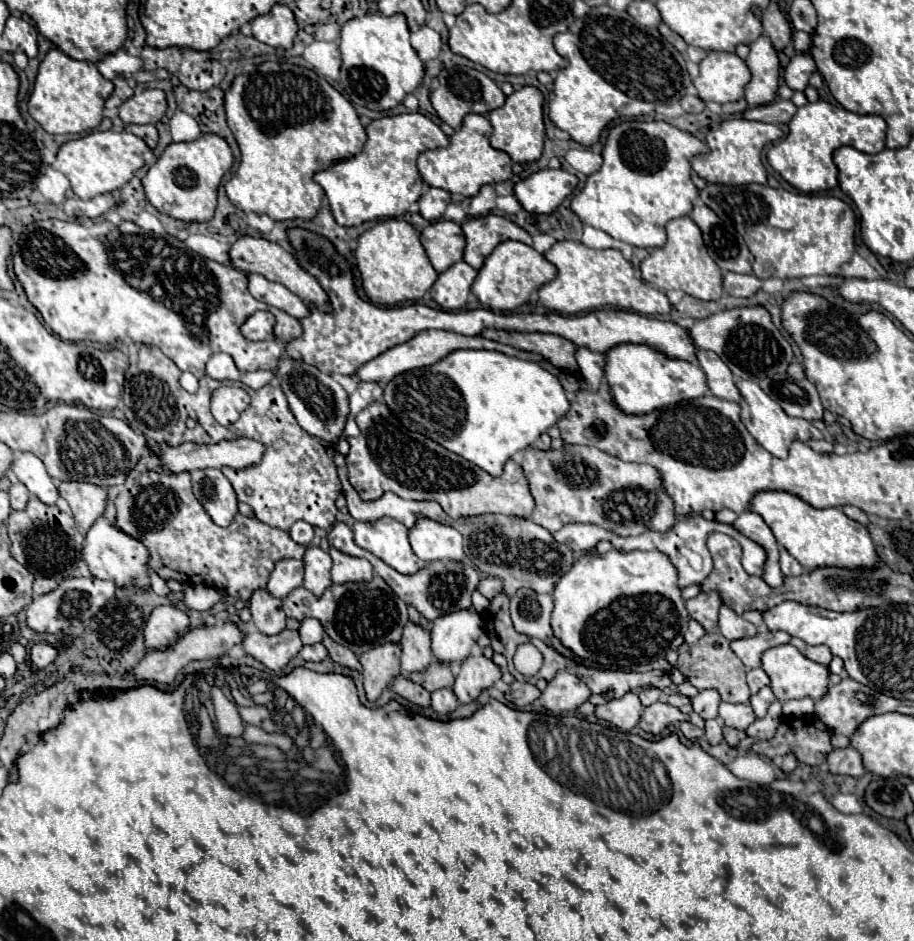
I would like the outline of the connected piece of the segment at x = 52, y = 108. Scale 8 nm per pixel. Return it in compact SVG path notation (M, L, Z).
M50 49L40 63L34 91L28 101L28 111L48 133L84 133L100 125L104 101L112 95L112 91L114 83L104 79L94 63L74 61L60 49Z

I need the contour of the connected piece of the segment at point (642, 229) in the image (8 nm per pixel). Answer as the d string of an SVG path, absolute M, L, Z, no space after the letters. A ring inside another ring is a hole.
M622 121L610 129L602 149L604 163L600 171L588 177L586 187L574 197L572 211L580 217L584 225L602 229L618 241L642 249L662 247L666 243L666 223L670 219L688 215L692 211L694 199L698 197L698 191L690 179L690 159L700 153L708 153L706 143L666 121Z

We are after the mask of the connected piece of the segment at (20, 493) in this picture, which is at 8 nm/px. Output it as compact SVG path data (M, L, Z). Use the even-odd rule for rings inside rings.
M16 483L16 485L12 485L10 487L10 505L12 505L12 509L24 509L26 507L26 503L28 503L28 489L26 489L26 485L22 485L22 483Z

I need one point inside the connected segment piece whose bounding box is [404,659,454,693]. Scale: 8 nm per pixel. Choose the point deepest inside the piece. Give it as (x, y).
(438, 676)

